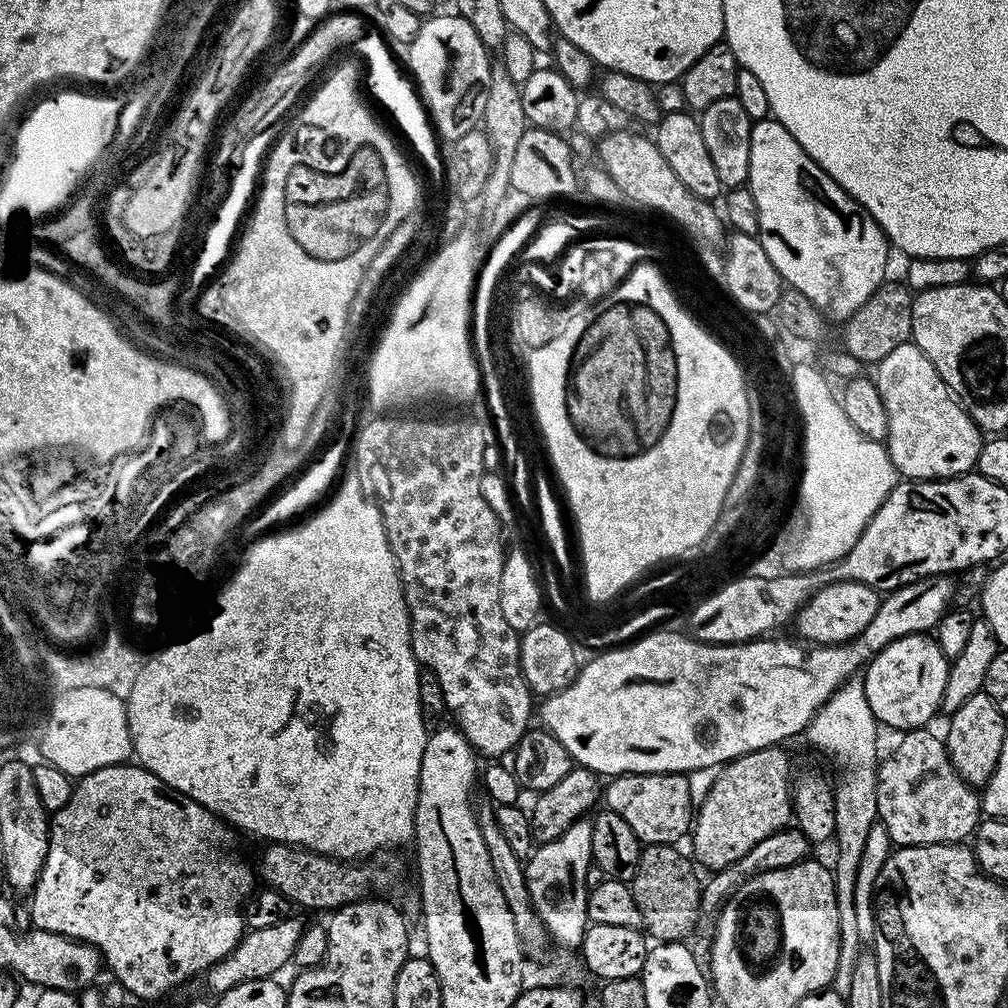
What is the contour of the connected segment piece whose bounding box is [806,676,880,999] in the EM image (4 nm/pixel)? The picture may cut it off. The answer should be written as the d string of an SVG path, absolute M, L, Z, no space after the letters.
M856 676L841 684L838 691L812 716L806 729L809 742L832 758L840 770L840 787L838 784L834 790L833 839L836 844L836 860L832 862L835 901L838 902L840 948L838 967L830 988L844 999L850 996L851 975L862 951L862 930L858 926L857 908L854 906L854 887L857 885L858 866L861 864L867 835L878 820L876 770L879 754L875 741L878 731L880 725L866 699L864 681Z

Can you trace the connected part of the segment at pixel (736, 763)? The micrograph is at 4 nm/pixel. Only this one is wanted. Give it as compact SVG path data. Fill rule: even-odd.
M773 746L742 754L713 775L717 776L713 778L704 801L701 804L699 801L690 829L690 856L701 869L708 868L709 873L722 870L738 862L742 854L754 850L762 838L770 838L770 834L789 827L794 816L794 771L784 750L783 747Z

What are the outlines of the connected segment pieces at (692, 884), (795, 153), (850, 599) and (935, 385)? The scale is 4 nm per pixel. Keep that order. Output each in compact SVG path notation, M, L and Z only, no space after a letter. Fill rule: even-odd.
M650 844L641 847L638 858L638 870L630 882L634 902L638 902L638 914L642 914L642 928L653 941L662 944L678 944L687 941L688 935L696 928L696 922L702 918L700 911L701 877L696 877L698 868L687 855L679 852L676 844Z
M774 118L753 123L750 134L750 174L747 188L758 202L758 239L770 262L777 268L783 283L789 288L797 288L814 306L823 312L829 321L846 322L863 306L870 294L877 292L885 283L884 271L888 268L890 241L878 222L863 208L830 174L826 174L808 157L806 150L798 146L794 134L786 130Z
M838 580L827 584L802 606L794 621L795 635L812 646L849 643L858 633L866 630L866 626L870 626L870 618L878 614L881 599L881 593L863 582Z
M909 342L898 346L898 350L890 350L890 354L886 354L886 358L875 365L874 372L876 389L888 419L886 447L897 473L910 480L948 480L952 476L971 473L976 467L982 433L965 414L963 406L953 396L946 382L942 382L930 358L926 358L920 348Z

